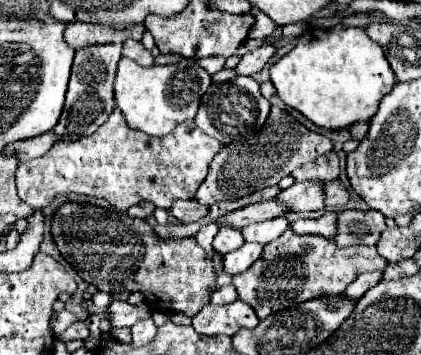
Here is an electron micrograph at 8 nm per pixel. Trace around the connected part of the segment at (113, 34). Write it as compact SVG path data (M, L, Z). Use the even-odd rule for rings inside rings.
M74 22L68 24L66 28L66 42L78 50L90 44L110 44L110 42L124 42L126 38L134 38L134 40L142 40L144 34L144 24L136 24L124 30L114 30L114 28L106 28L102 24L86 24L86 22Z

